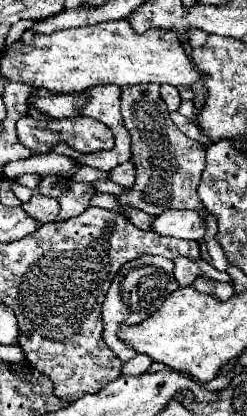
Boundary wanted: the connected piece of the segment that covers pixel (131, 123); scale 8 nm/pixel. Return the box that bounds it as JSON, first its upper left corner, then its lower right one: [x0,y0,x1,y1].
[116,84,204,216]

